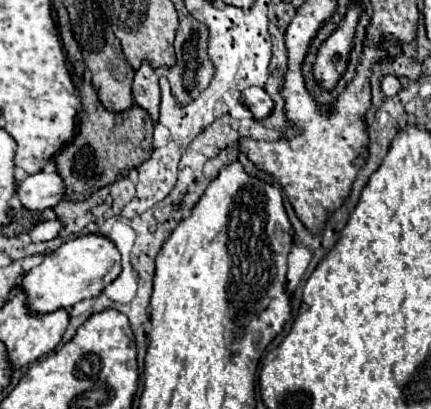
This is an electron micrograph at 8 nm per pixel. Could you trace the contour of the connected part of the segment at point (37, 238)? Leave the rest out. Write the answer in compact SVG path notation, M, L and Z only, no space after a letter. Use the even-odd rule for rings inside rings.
M45 220L45 222L39 222L29 234L31 234L33 242L41 242L41 240L57 238L57 234L61 230L63 230L63 224L59 220Z

